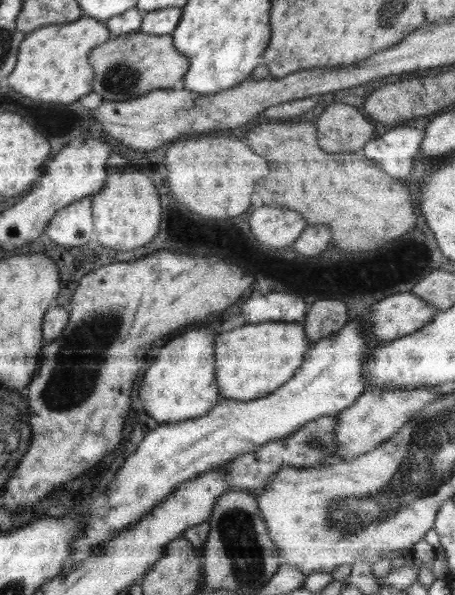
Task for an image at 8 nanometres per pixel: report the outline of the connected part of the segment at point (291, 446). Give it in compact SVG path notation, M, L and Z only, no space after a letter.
M322 416L313 421L308 421L302 425L296 432L276 441L266 442L260 445L253 452L240 453L231 460L223 464L222 474L226 476L228 489L234 486L248 487L250 490L261 490L276 472L285 467L296 469L326 467L339 464L341 461L336 450L336 420L332 416Z

